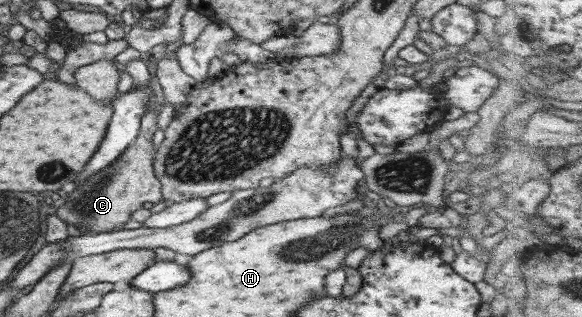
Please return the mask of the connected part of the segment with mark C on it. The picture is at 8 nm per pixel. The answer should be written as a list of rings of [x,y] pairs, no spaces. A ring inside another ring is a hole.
[[[149,108],[141,118],[140,130],[135,141],[111,165],[101,168],[83,185],[73,191],[63,191],[63,199],[57,204],[56,215],[70,228],[82,229],[87,233],[121,230],[131,221],[131,214],[143,203],[164,201],[161,182],[154,174],[153,135],[157,131],[159,108]]]

